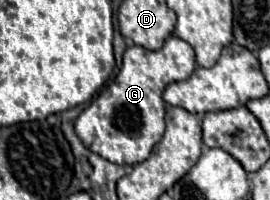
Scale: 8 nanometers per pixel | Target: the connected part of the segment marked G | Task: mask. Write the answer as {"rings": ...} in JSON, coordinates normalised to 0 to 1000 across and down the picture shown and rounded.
{"rings":[[[630,180],[578,260],[526,230],[467,240],[459,320],[437,380],[289,580],[289,690],[326,750],[437,830],[496,830],[511,810],[533,810],[607,670],[607,440],[637,410],[689,400],[719,340],[726,300],[711,230],[652,180]]]}

